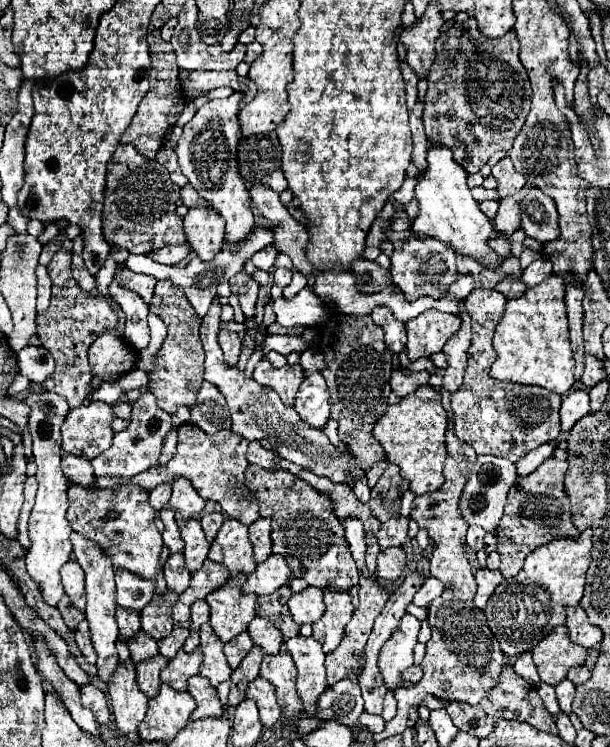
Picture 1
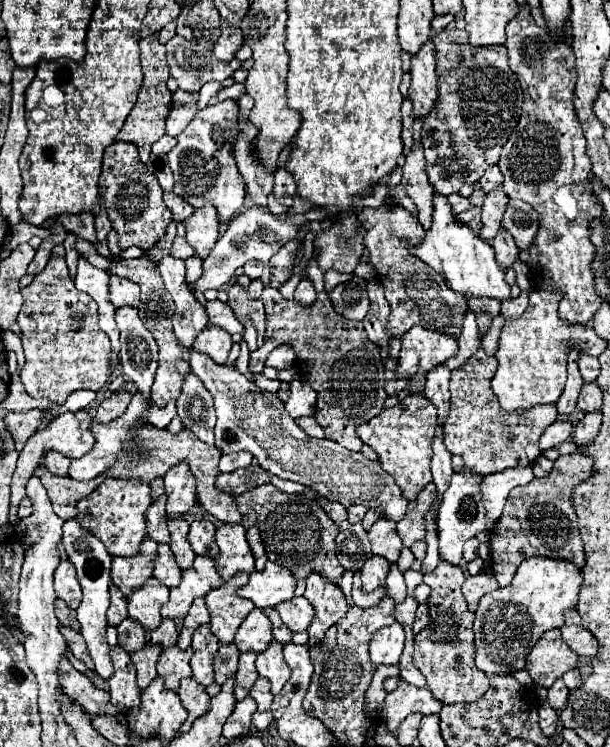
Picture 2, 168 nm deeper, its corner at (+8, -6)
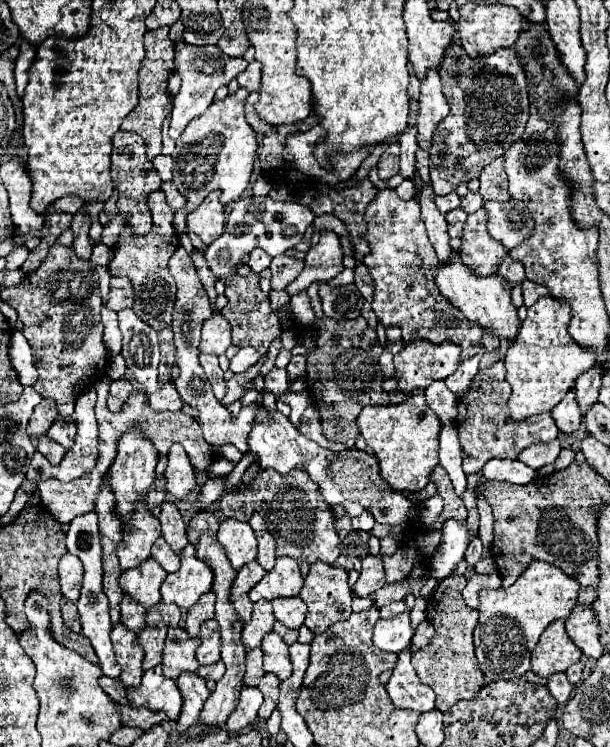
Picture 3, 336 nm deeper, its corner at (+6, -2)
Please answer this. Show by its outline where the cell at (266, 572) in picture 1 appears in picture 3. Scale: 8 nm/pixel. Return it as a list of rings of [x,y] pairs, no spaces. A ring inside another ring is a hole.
[[[278,558],[274,570],[270,570],[252,590],[250,600],[258,602],[260,598],[274,600],[280,596],[298,596],[302,588],[302,574],[300,566],[294,558]]]

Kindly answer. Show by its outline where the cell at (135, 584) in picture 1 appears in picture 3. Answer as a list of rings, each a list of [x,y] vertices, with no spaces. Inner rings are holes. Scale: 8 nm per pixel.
[[[146,500],[140,502],[140,510],[132,514],[132,530],[122,530],[122,540],[118,542],[116,556],[122,570],[136,568],[150,556],[150,548],[160,536],[160,522],[148,510]]]

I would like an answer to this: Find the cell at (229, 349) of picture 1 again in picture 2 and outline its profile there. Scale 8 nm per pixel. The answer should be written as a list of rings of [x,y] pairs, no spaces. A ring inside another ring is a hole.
[[[208,326],[198,334],[194,348],[208,354],[214,362],[226,364],[230,348],[232,348],[232,338],[226,330],[218,328],[218,326]]]

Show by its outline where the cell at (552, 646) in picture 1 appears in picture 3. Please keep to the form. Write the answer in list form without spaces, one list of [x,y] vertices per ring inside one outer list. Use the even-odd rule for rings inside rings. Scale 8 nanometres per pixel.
[[[556,620],[542,632],[540,642],[532,652],[532,670],[542,678],[550,678],[556,672],[566,672],[566,668],[580,658],[582,652],[566,634],[564,620]]]

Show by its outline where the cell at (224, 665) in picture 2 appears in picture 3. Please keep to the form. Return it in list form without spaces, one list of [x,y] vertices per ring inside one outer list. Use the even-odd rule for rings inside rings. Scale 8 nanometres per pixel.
[[[220,660],[220,662],[210,664],[210,666],[200,666],[200,668],[196,670],[196,674],[202,676],[204,680],[214,680],[214,682],[218,682],[218,680],[224,676],[224,662]]]

